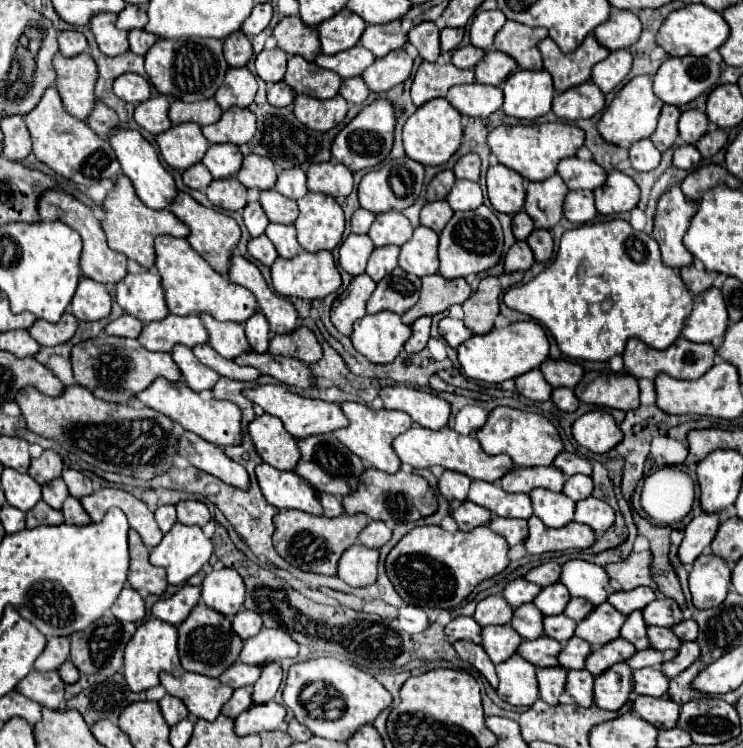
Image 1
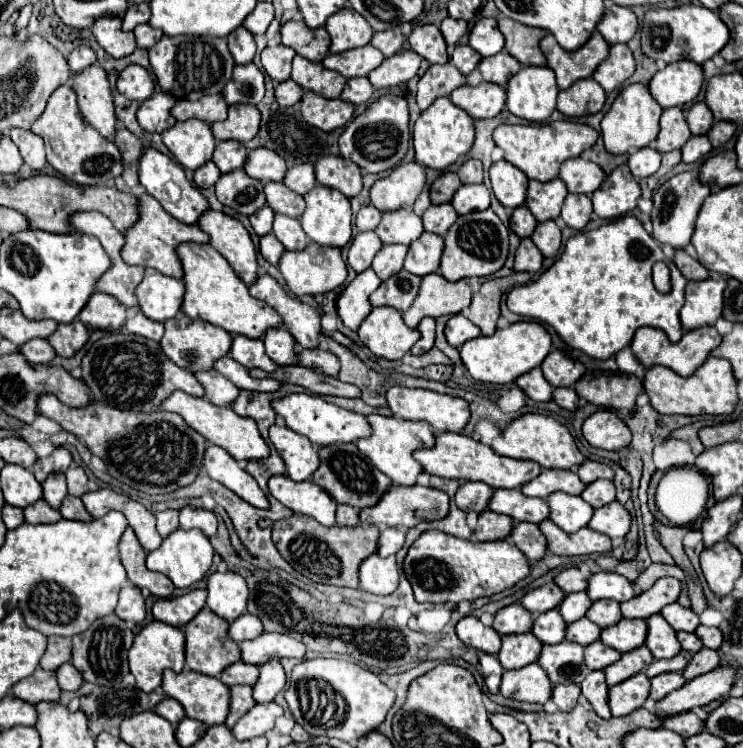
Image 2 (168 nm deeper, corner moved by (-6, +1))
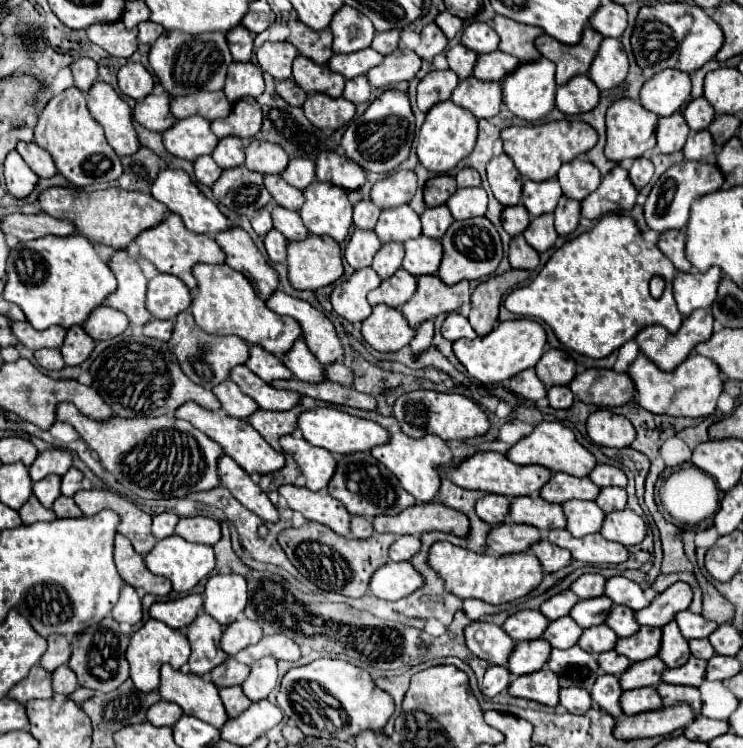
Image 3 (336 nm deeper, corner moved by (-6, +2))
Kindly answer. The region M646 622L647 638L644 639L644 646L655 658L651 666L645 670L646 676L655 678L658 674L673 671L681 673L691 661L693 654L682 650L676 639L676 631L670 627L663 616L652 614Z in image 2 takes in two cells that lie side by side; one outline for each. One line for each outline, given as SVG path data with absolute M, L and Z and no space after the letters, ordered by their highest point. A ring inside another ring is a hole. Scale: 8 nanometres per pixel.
M652 614L646 619L647 638L644 639L644 646L650 650L652 657L656 660L673 658L682 651L676 631L664 620L660 614Z
M682 650L679 654L676 654L673 658L663 658L661 660L654 660L651 662L651 666L645 670L646 676L648 678L655 678L658 674L677 672L681 673L688 662L691 661L693 654L685 650Z

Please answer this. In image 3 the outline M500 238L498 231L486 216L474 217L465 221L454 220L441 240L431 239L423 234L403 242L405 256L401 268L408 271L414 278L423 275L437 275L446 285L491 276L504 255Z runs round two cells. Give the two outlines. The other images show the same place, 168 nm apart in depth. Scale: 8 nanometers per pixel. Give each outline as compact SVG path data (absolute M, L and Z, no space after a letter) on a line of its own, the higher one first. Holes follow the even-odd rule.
M486 216L465 221L454 220L441 239L443 256L437 271L438 278L446 285L455 285L459 281L469 282L480 277L491 276L504 255L500 238L498 231Z
M423 234L403 244L405 256L401 268L408 271L414 278L437 275L443 256L441 240L431 239Z

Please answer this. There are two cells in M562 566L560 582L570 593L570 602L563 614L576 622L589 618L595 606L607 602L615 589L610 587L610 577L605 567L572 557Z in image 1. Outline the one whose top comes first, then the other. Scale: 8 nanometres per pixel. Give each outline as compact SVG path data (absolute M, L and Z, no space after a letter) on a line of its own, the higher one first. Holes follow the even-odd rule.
M572 557L562 566L560 582L568 589L571 598L590 600L594 606L607 602L615 589L610 587L610 577L605 567Z
M578 597L570 598L570 602L565 607L563 614L570 619L575 619L576 622L582 621L584 618L589 618L595 606L590 604L590 600L581 599Z

